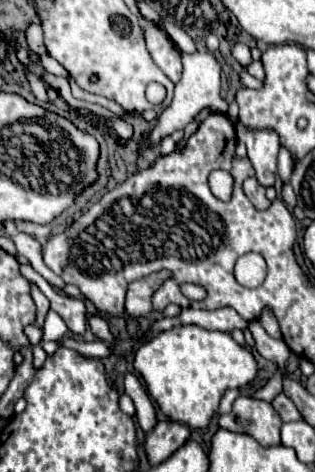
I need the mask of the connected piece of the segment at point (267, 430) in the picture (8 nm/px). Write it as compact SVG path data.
M239 397L233 403L233 411L227 415L231 423L223 425L223 429L235 431L235 433L247 433L255 437L263 447L279 445L279 429L281 429L281 417L271 407L271 403L251 399L251 397Z

